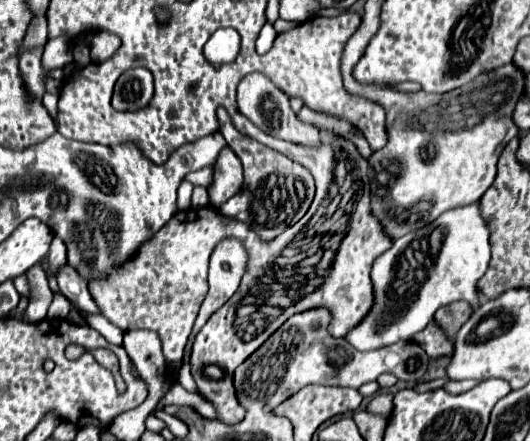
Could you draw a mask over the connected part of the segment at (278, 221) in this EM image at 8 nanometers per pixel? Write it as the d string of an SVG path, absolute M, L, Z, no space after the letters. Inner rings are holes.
M222 107L218 109L218 119L222 119L220 133L224 135L228 147L234 147L236 157L244 165L242 189L234 197L230 197L220 207L220 211L224 215L230 215L230 217L250 225L250 229L254 229L260 235L260 239L264 243L268 243L268 241L276 239L284 229L288 229L290 225L294 225L296 221L300 221L304 217L304 213L308 211L315 195L316 188L313 176L309 170L283 154L273 149L266 149L258 141L238 133L232 127L226 111L222 111Z

